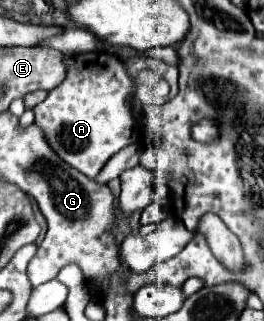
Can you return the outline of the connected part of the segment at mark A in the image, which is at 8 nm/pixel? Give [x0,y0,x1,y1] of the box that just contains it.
[33,52,139,179]

